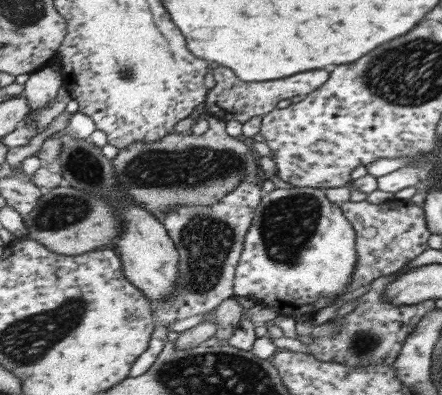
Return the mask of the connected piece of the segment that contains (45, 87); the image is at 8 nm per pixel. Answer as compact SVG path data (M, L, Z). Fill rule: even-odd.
M50 66L30 74L29 79L24 84L22 95L30 103L31 110L46 106L50 100L54 100L63 86L63 75L60 70L52 70Z

